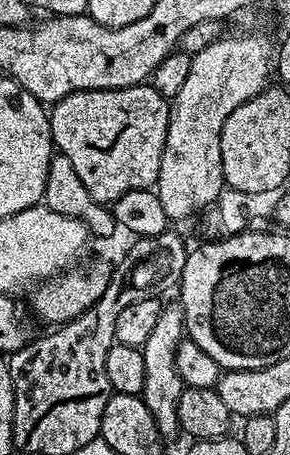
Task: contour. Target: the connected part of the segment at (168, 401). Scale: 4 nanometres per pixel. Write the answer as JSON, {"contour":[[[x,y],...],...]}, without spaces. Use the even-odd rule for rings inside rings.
{"contour":[[[162,304],[161,314],[155,328],[152,329],[147,343],[140,345],[143,355],[144,376],[143,387],[139,394],[147,403],[147,411],[155,418],[155,423],[159,427],[162,438],[178,436],[179,426],[177,424],[177,412],[179,411],[179,395],[187,386],[181,382],[179,371],[175,367],[175,351],[181,341],[186,340],[185,313],[180,304]]]}

